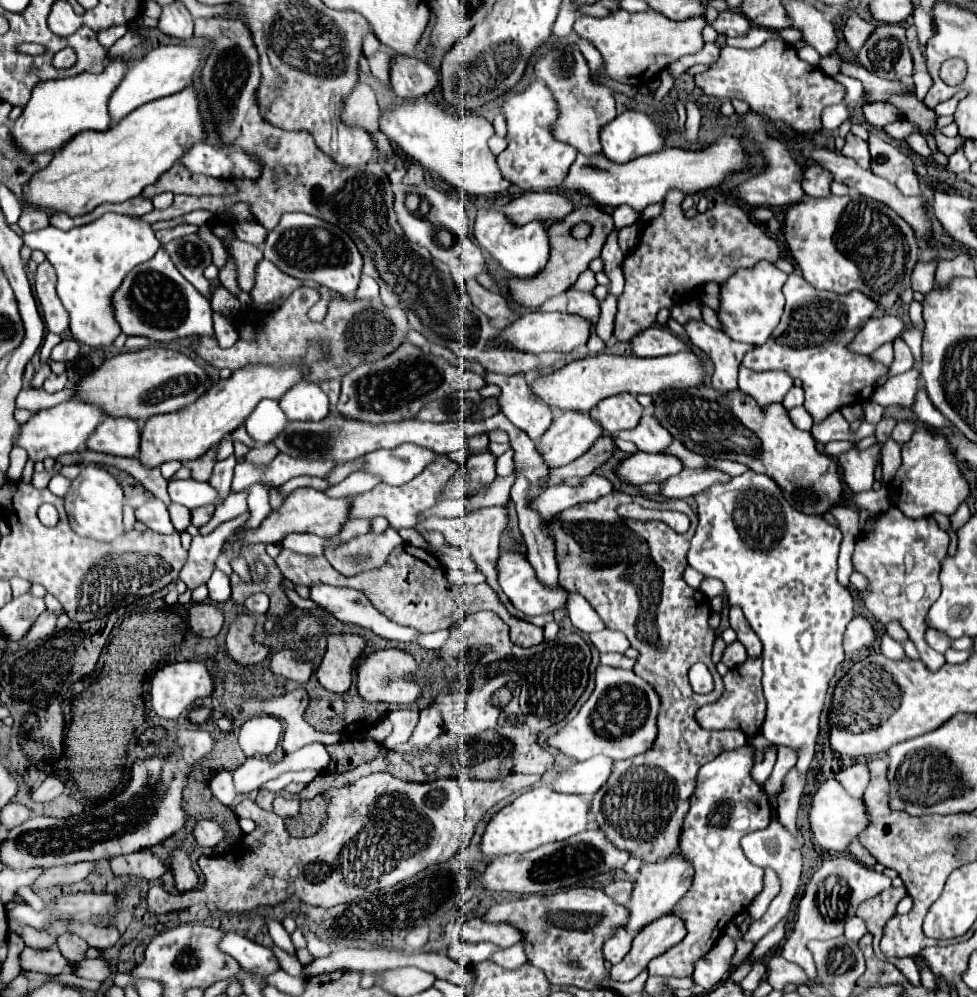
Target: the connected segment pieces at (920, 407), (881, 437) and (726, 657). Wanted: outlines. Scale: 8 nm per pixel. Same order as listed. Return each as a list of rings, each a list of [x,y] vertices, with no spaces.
[[[923,388],[919,390],[917,402],[915,402],[915,406],[913,406],[911,410],[917,414],[917,418],[919,418],[921,422],[927,422],[927,424],[931,424],[931,426],[951,426],[951,422],[945,420],[945,418],[937,412],[937,408],[931,404],[931,400],[929,400],[929,396],[927,396],[927,392],[925,392]]]
[[[883,418],[883,420],[877,424],[877,430],[875,430],[877,446],[883,446],[883,444],[889,440],[893,428],[895,428],[895,422],[891,422],[891,418]]]
[[[733,642],[727,646],[725,654],[723,654],[723,664],[729,666],[729,668],[735,668],[739,664],[743,664],[747,660],[747,650],[739,644],[739,642]]]

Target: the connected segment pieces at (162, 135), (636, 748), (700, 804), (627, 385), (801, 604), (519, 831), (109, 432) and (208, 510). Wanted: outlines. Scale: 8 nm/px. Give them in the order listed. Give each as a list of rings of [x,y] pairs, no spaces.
[[[189,86],[173,96],[165,96],[161,100],[153,100],[149,104],[139,106],[105,132],[79,132],[75,138],[71,138],[71,142],[55,150],[53,160],[43,170],[39,170],[39,174],[33,174],[33,178],[23,186],[21,200],[25,206],[39,206],[55,212],[65,212],[71,218],[83,216],[103,202],[125,202],[129,198],[139,196],[145,186],[153,184],[165,170],[169,170],[171,164],[179,162],[179,154],[183,154],[187,146],[193,146],[195,142],[203,140],[205,132],[201,124],[199,100],[195,90]]]
[[[599,664],[595,672],[595,690],[589,700],[581,706],[579,714],[569,720],[547,744],[565,756],[583,762],[597,754],[611,760],[627,760],[643,754],[655,742],[655,718],[659,712],[659,696],[655,690],[639,678],[633,670],[621,670]]]
[[[743,746],[739,750],[721,752],[699,770],[699,786],[691,796],[691,808],[679,836],[679,854],[691,862],[695,874],[691,888],[673,908],[685,922],[687,936],[667,954],[649,962],[649,976],[691,976],[695,962],[723,936],[723,926],[745,912],[751,900],[763,890],[763,868],[753,866],[739,844],[745,834],[761,830],[771,822],[771,804],[765,790],[749,776],[751,766],[753,748]]]
[[[677,352],[659,358],[637,358],[637,356],[615,356],[615,354],[597,354],[575,360],[565,368],[549,376],[539,376],[531,382],[531,392],[543,404],[557,410],[575,410],[587,414],[597,402],[607,396],[629,392],[629,394],[659,394],[671,388],[691,388],[699,386],[703,380],[703,366],[699,358],[691,352]]]
[[[751,470],[731,478],[727,484],[709,486],[695,500],[699,526],[691,540],[687,562],[697,572],[719,578],[725,584],[729,606],[739,606],[759,634],[763,642],[763,692],[767,702],[761,734],[777,746],[791,746],[799,756],[799,770],[805,772],[813,760],[829,680],[845,658],[843,632],[853,618],[853,598],[837,582],[837,556],[843,534],[825,518],[795,510],[771,478]]]
[[[547,786],[533,788],[491,816],[481,838],[481,854],[489,858],[503,854],[525,854],[549,842],[567,840],[587,828],[587,806],[589,804],[581,798],[557,794]]]
[[[107,416],[87,438],[87,448],[111,456],[135,456],[139,438],[141,426],[137,420]]]
[[[207,504],[207,506],[199,506],[199,508],[191,510],[193,524],[195,526],[205,526],[213,518],[213,512],[215,512],[215,504]]]

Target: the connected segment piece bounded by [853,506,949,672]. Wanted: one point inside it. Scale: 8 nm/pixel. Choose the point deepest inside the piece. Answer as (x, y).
(901, 558)

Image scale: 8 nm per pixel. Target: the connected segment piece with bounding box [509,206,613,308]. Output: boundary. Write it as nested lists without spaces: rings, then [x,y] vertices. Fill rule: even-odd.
[[[581,206],[577,210],[573,210],[567,218],[563,218],[561,222],[553,224],[549,228],[549,238],[551,238],[551,262],[547,262],[543,274],[537,274],[535,278],[531,280],[519,280],[519,278],[509,278],[509,290],[511,290],[511,298],[523,306],[529,306],[529,308],[537,308],[541,306],[547,298],[553,298],[557,296],[559,292],[565,292],[577,278],[581,272],[587,270],[589,262],[593,258],[599,258],[601,254],[601,248],[607,240],[607,236],[613,232],[613,218],[609,214],[605,214],[603,210],[595,208],[595,206]],[[577,224],[589,224],[593,230],[587,238],[579,240],[579,238],[573,238],[571,234],[571,228],[577,226]]]

